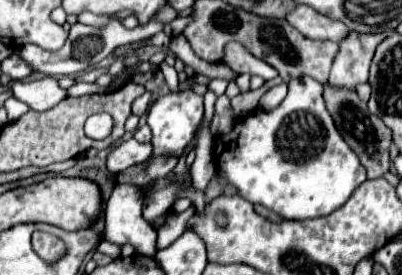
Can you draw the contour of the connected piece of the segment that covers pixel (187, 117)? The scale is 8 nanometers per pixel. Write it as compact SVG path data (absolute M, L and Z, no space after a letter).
M184 90L158 97L148 111L148 127L152 129L154 155L162 155L162 153L178 153L180 155L186 149L186 145L190 143L203 115L203 96L197 95L193 90Z

